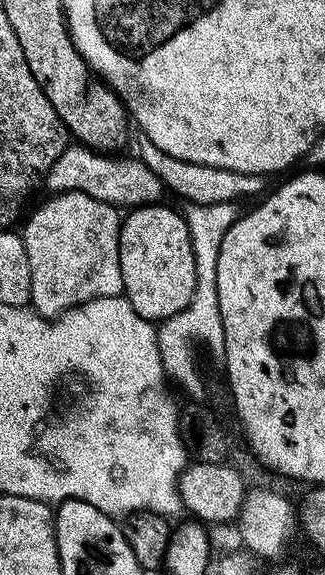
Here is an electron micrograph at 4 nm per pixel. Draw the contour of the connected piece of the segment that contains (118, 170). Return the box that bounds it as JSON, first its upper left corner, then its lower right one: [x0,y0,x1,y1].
[45,142,165,210]

